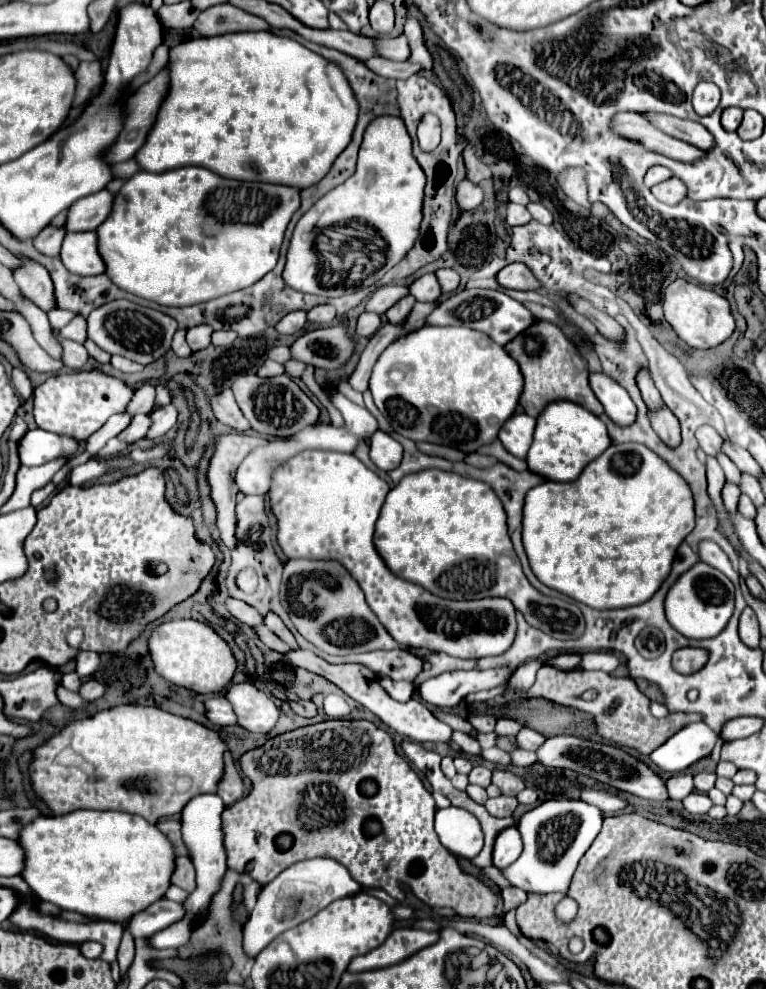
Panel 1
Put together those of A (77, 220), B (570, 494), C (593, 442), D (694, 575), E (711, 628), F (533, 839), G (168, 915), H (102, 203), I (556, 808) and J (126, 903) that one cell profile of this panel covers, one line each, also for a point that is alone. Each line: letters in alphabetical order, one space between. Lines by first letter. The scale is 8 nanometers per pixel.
A H
B
C
D E
F I
G
J

